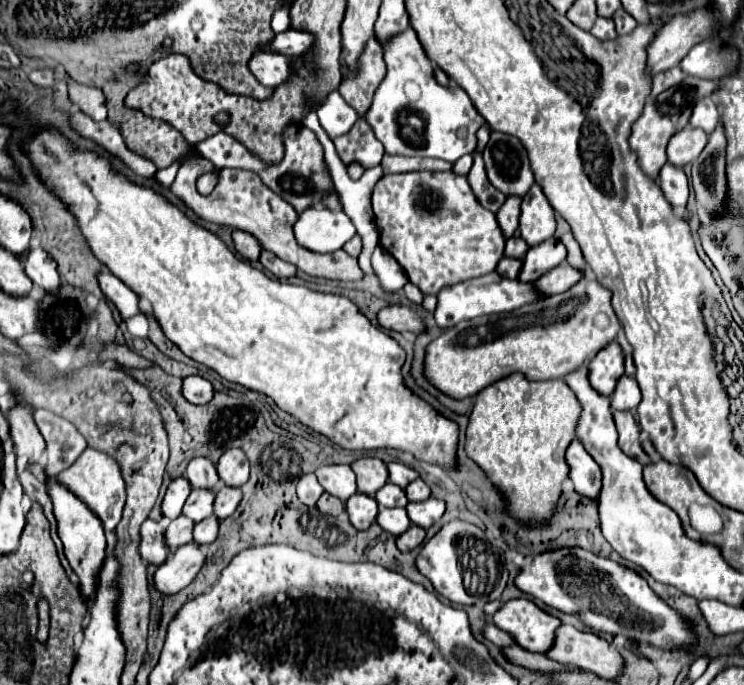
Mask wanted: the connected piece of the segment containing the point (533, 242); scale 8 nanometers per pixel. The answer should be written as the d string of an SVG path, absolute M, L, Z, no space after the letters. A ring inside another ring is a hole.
M533 184L521 204L519 232L527 246L537 246L555 234L555 210L539 184Z

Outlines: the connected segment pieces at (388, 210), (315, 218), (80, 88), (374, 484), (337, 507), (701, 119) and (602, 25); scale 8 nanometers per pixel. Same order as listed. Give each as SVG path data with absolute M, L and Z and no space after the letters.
M407 172L383 176L373 190L373 212L375 222L379 224L381 246L395 256L407 278L423 294L437 294L437 290L449 282L489 274L503 256L505 236L497 224L497 218L475 198L467 176L459 176L455 172Z
M311 206L301 212L293 230L301 246L321 254L343 248L343 244L357 234L351 218L343 210L329 210L323 206Z
M77 82L69 84L69 98L73 104L77 104L91 120L99 122L107 118L107 106L105 106L105 96L99 88L89 88Z
M361 458L351 464L351 470L357 476L359 492L375 496L375 492L387 482L387 466L379 458Z
M323 494L319 500L317 500L317 508L321 514L327 514L327 516L339 516L343 512L343 502L331 494Z
M707 96L707 98L701 98L695 108L693 108L693 114L691 114L691 126L695 128L701 128L705 130L707 134L711 134L715 130L719 122L719 110L715 106L715 102Z
M597 18L595 26L591 28L591 34L597 36L599 40L615 40L617 32L615 32L615 24L611 18Z

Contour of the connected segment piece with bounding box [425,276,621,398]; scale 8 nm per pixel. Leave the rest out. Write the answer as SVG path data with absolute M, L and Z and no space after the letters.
M585 276L569 290L513 312L461 322L429 344L425 374L431 384L451 398L475 396L485 386L513 372L523 372L531 380L563 378L581 368L617 336L621 324L613 312L611 296L593 276Z

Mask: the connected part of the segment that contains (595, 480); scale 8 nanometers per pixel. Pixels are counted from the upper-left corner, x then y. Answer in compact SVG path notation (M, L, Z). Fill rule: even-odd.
M577 438L569 444L565 452L565 462L569 466L569 478L573 480L575 490L583 496L597 498L601 490L601 470Z

